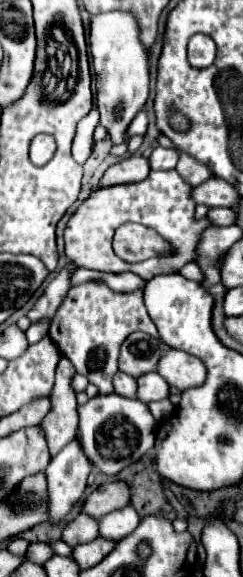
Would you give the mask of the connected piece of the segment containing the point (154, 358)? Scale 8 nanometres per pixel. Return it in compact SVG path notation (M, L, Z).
M132 332L120 348L118 366L122 372L138 378L146 372L156 370L160 356L162 356L162 344L158 338L144 332Z

